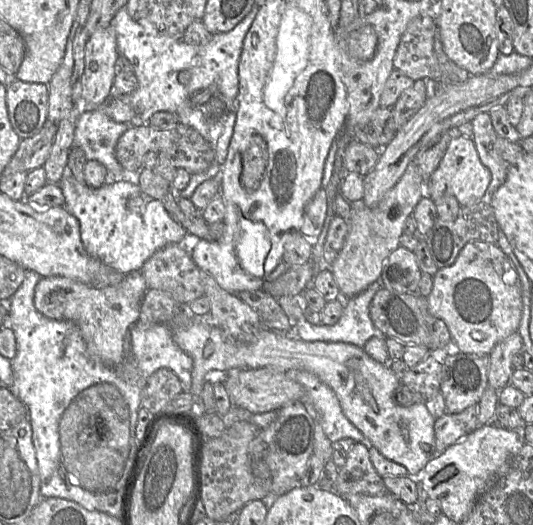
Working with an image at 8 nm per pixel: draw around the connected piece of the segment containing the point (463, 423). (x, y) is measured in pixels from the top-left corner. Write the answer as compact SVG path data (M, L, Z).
M478 403L469 406L460 413L445 413L436 419L434 423L434 458L473 432L478 426Z

